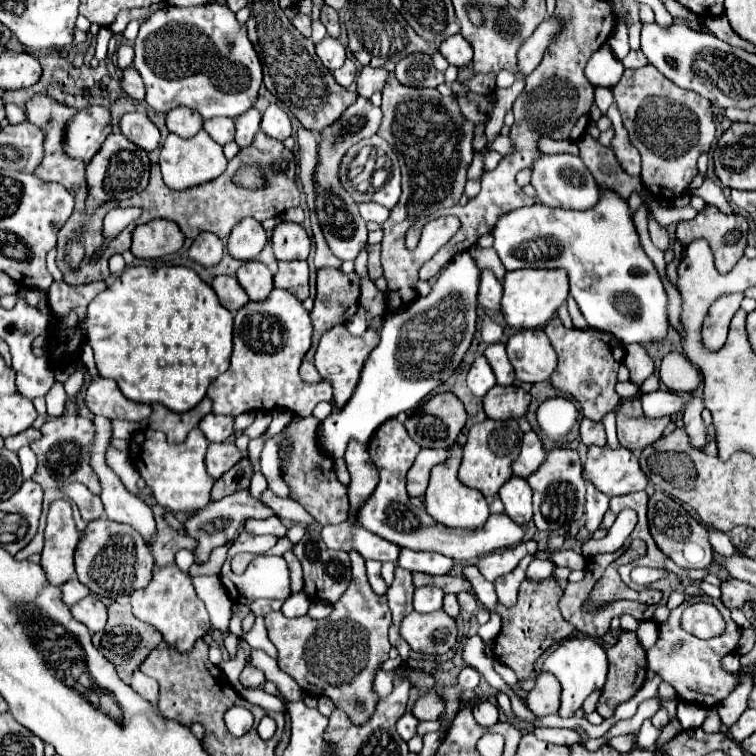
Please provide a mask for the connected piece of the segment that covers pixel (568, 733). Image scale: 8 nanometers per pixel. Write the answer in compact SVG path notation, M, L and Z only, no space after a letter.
M534 729L534 735L548 741L548 743L556 743L556 745L576 745L582 743L582 737L578 731L574 729Z

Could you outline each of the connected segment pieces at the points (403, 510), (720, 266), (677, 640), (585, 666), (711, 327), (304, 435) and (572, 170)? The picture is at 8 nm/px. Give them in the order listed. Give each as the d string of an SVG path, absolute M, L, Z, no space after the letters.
M396 419L386 421L380 425L380 429L372 435L368 447L374 447L372 461L376 463L376 469L380 473L380 481L372 495L362 503L362 507L356 513L356 521L360 527L396 543L398 547L408 547L414 551L438 551L454 561L470 563L480 555L486 555L496 549L514 547L524 539L524 529L516 525L508 515L490 515L488 523L478 531L462 531L462 529L446 529L444 525L436 523L426 509L418 509L414 513L414 505L410 503L408 491L406 491L406 473L412 467L420 447L410 439L404 425Z
M706 205L706 209L702 213L698 213L694 219L680 221L676 227L676 239L682 245L690 245L694 239L700 239L700 237L704 237L708 241L708 245L714 253L714 259L716 259L716 269L720 273L728 273L738 263L738 259L744 255L746 241L748 241L748 221L738 213L726 215L720 209Z
M708 599L708 603L714 603L714 607L722 613L722 617L726 621L726 631L720 637L712 637L706 641L698 639L698 637L686 633L680 625L684 609L692 603L694 601L684 601L680 607L676 607L672 611L670 619L660 625L658 643L648 651L648 669L654 673L660 673L662 679L668 681L676 689L680 701L702 705L702 707L710 709L710 707L718 705L722 699L726 699L740 681L738 675L722 669L722 657L736 651L736 647L738 647L740 627L730 619L730 611L724 607L724 603L720 599Z
M564 639L560 641L560 645L554 649L552 655L548 655L540 667L540 672L548 671L552 673L560 685L562 685L562 705L558 715L560 717L572 717L576 713L576 709L582 707L584 699L596 691L602 689L606 683L606 673L608 673L608 661L606 661L606 651L594 643L592 639Z
M730 293L730 295L722 295L718 297L710 309L708 315L704 319L704 327L702 327L702 337L704 337L704 345L708 349L718 349L724 345L726 335L728 335L728 325L730 319L734 317L734 313L740 309L740 301L744 299L744 293Z
M314 415L310 417L300 417L300 421L292 421L284 433L282 439L278 441L278 455L280 455L280 469L282 469L282 479L290 487L290 499L298 501L320 525L332 525L332 523L342 523L348 519L348 487L342 485L336 477L334 471L334 459L328 453L322 453L320 443L318 443L318 427L320 419Z
M544 155L532 167L532 185L540 203L562 209L590 209L600 199L600 189L588 167L576 155Z

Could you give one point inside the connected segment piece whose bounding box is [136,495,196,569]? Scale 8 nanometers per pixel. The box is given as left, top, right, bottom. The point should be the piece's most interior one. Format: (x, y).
(167, 541)

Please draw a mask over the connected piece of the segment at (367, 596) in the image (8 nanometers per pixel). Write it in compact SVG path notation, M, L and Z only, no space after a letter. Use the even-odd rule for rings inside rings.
M350 553L352 559L352 583L344 597L334 605L326 619L314 621L310 617L288 619L280 611L264 617L268 637L278 649L278 665L292 675L296 683L314 697L326 695L336 707L344 709L352 721L368 719L376 707L376 693L372 693L372 677L380 665L388 659L388 627L390 613L386 597L376 597L366 579L364 559L358 553ZM380 655L380 657L378 657ZM350 701L364 701L364 707L352 707Z

